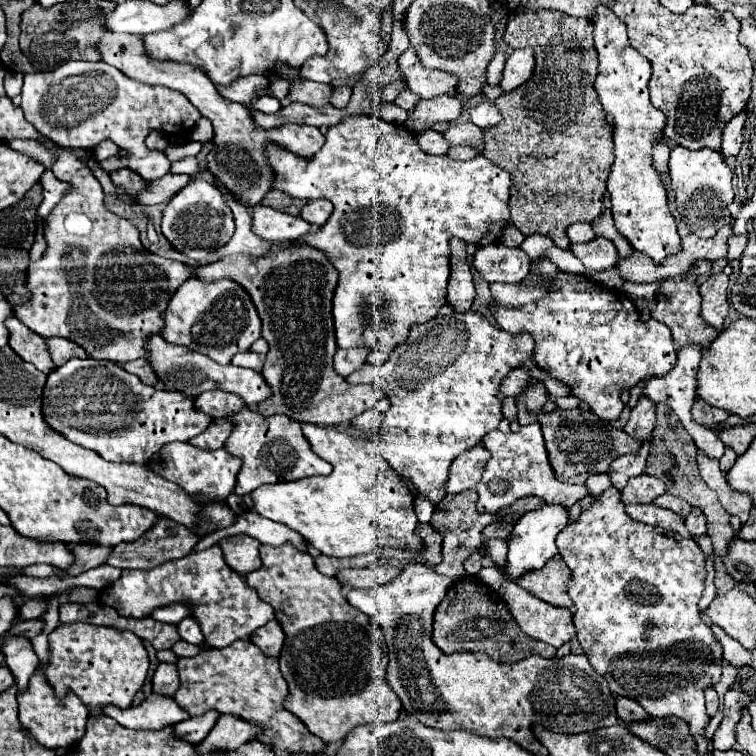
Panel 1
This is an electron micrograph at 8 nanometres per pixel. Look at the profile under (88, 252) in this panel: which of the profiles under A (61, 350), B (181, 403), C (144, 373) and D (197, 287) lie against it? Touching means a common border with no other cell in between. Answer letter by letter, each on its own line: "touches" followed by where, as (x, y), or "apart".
A: touches (70, 341)
B: touches (102, 358)
C: touches (134, 359)
D: touches (168, 303)

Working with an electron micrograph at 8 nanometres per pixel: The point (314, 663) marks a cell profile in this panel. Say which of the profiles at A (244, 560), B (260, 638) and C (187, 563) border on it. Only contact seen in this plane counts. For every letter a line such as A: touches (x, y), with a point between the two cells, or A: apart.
A: touches (260, 561)
B: touches (284, 635)
C: touches (260, 597)

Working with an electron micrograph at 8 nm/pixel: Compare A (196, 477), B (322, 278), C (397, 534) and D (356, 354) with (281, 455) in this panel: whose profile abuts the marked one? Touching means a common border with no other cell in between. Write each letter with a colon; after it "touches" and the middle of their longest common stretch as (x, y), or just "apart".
A: touches (240, 466)
B: touches (276, 414)
C: touches (301, 477)
D: apart

